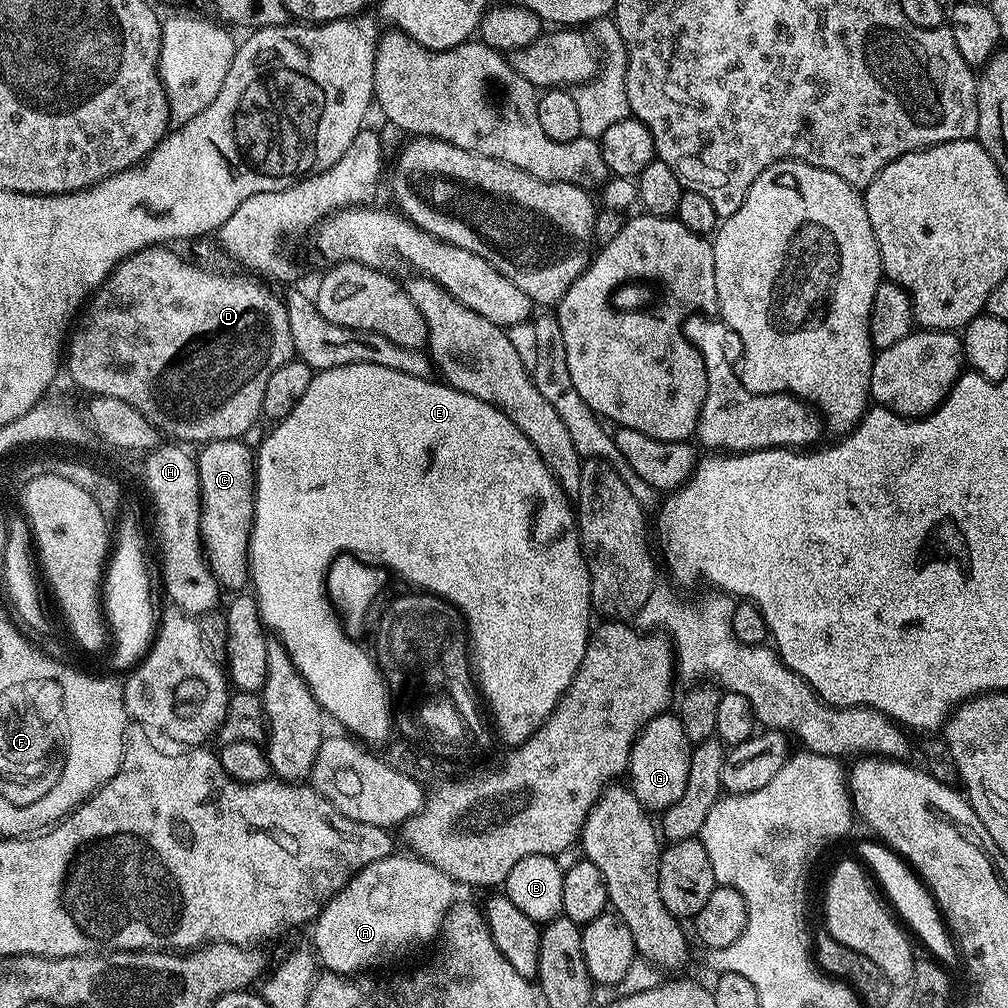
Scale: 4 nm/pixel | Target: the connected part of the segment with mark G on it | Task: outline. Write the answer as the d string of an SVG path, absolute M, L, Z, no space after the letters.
M665 714L652 719L632 743L632 757L628 759L627 775L632 776L630 787L640 805L652 814L663 813L665 808L674 806L674 802L682 798L682 790L686 790L691 757L692 748L679 715Z

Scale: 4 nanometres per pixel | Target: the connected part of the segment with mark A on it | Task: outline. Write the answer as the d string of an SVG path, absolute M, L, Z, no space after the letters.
M393 854L366 866L316 917L310 928L311 947L327 971L347 977L364 974L441 935L448 912L457 903L458 885L430 862L407 855Z

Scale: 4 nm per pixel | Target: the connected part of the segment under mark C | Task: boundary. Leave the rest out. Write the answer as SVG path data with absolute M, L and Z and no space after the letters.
M243 439L238 440L215 440L209 444L203 445L199 449L196 456L196 469L198 470L198 478L200 479L200 543L204 546L204 555L212 573L216 575L216 582L221 589L227 590L229 593L236 594L241 590L247 589L250 584L250 573L248 571L248 543L252 540L252 519L254 518L254 502L256 501L256 457L253 449L248 449L244 445Z

